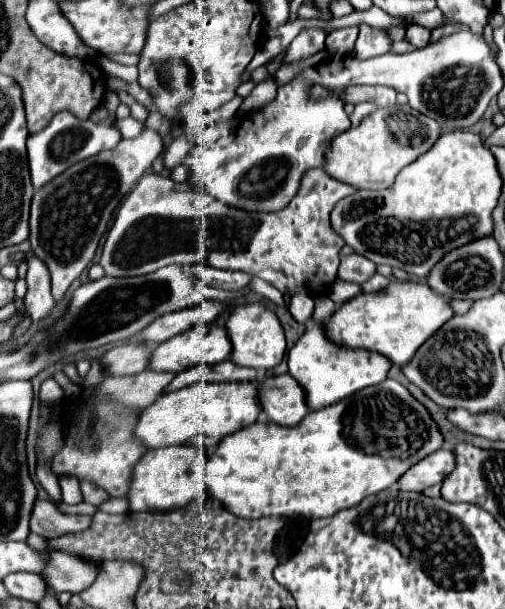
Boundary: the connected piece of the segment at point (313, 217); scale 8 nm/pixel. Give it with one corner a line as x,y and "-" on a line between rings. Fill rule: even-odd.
312,169
312,173
304,177
300,193
296,193
288,209
276,213
244,213
240,209
228,209
228,205
220,205
220,201
212,201
210,197
196,193
196,189
190,189
188,183
174,183
170,177
148,173
126,195
114,219
114,225
108,231
100,263
108,277
132,277
154,273
156,269
162,269
166,265
194,265
204,259
210,267
216,269
244,271
252,277
260,277
280,289
282,295
292,297
300,289
306,289
308,293
312,293
312,297
328,295
332,283
336,281
340,263
338,253
346,245
344,239
332,229
330,213
340,199
352,193
356,193
352,185
328,177
324,169

